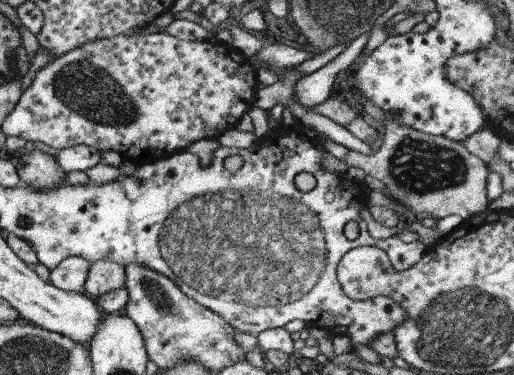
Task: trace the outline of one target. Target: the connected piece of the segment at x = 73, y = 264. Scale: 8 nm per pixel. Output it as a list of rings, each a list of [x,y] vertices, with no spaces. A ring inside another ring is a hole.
[[[81,256],[65,258],[50,270],[49,281],[63,291],[85,294],[85,281],[91,264]]]

